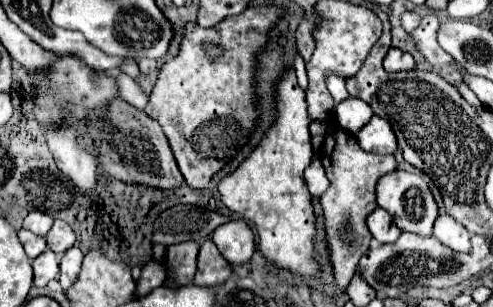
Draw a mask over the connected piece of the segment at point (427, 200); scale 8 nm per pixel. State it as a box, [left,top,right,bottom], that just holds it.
[377,171,439,237]

